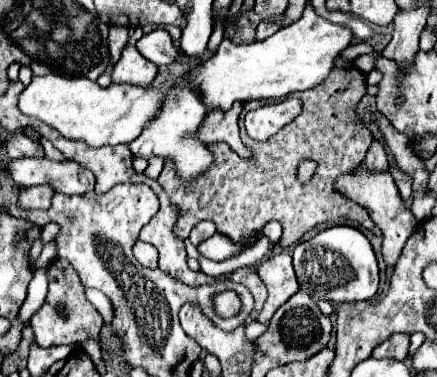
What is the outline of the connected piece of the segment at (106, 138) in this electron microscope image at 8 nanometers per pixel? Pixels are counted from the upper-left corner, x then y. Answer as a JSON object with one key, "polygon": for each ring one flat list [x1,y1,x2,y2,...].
{"polygon":[[45,75,45,77,33,77,31,85,25,87,25,91,19,97,19,109,23,115,31,115,41,119,43,123,57,129,67,139,81,139,91,147,103,147,103,145,119,145,119,143,131,143,149,123,161,113,165,101,165,89,161,87,135,87,127,83,111,83,109,87,101,87,95,81,89,81,85,77,67,79,59,75]]}

